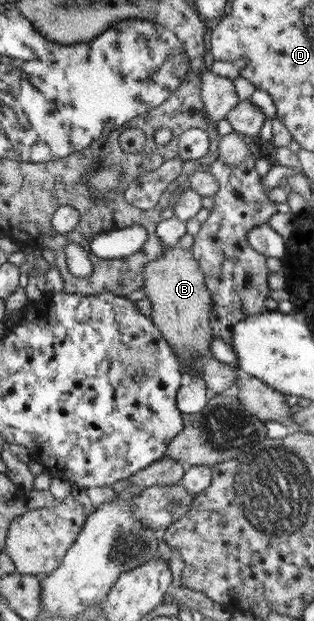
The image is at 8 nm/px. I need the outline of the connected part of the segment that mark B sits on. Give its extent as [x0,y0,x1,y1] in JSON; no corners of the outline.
[143,247,214,376]

